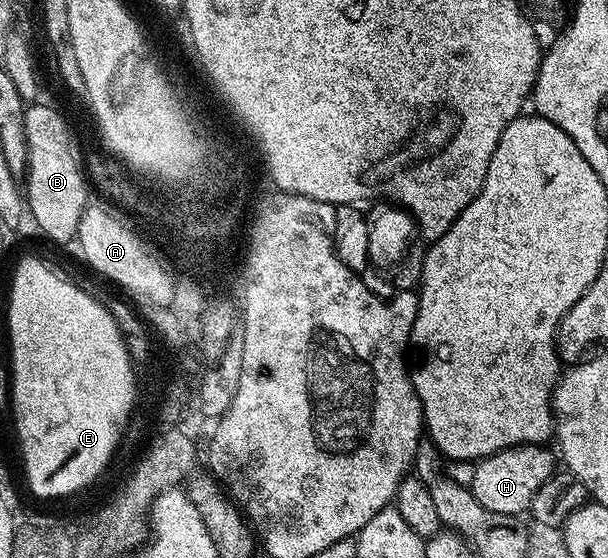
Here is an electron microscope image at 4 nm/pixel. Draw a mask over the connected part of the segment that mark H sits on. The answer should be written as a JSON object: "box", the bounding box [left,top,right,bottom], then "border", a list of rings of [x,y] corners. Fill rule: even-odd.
{"box":[469,444,556,518],"border":[[[545,444],[517,445],[483,457],[475,464],[475,475],[469,485],[476,502],[488,511],[504,517],[513,518],[516,513],[522,512],[525,514],[529,510],[533,496],[556,472],[555,454],[550,454],[546,448]]]}

